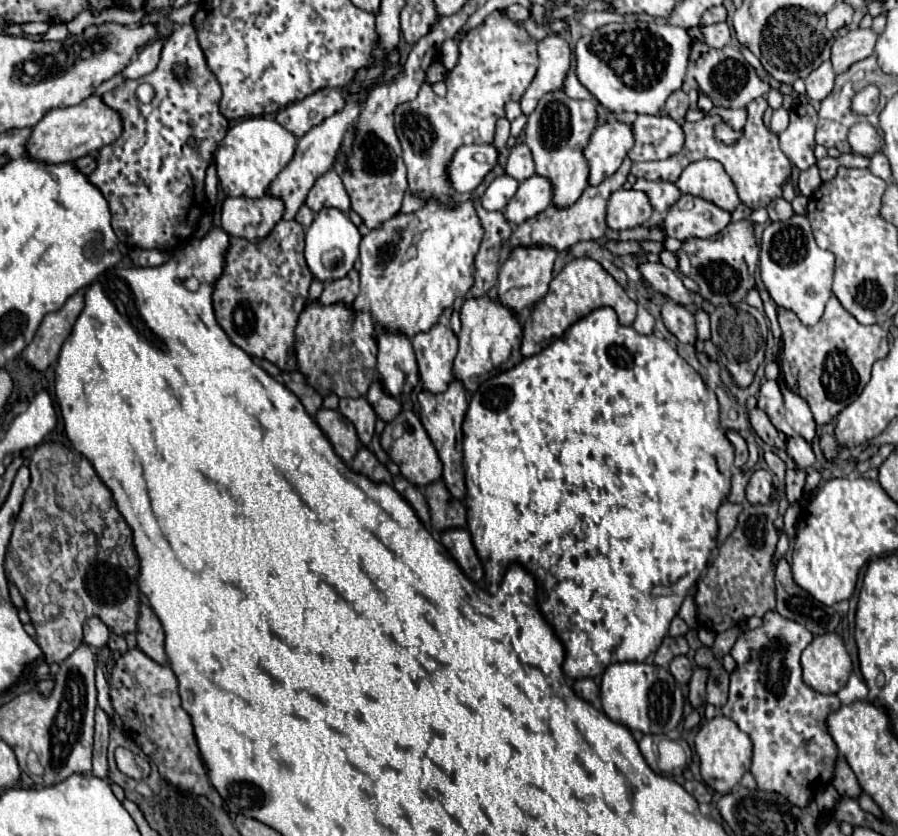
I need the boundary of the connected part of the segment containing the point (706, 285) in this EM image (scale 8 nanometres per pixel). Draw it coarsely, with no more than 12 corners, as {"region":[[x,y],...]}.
{"region":[[753,223],[685,239],[677,275],[717,307],[755,287]]}

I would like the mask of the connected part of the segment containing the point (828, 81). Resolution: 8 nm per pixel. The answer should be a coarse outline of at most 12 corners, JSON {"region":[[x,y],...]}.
{"region":[[823,61],[805,79],[809,99],[831,93],[835,71]]}

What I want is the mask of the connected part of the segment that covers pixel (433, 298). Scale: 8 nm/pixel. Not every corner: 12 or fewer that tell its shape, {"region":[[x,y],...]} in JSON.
{"region":[[429,199],[359,245],[355,309],[409,337],[471,289],[473,199]]}

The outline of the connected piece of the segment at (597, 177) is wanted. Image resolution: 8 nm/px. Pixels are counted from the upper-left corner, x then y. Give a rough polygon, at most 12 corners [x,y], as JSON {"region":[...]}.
{"region":[[623,121],[595,127],[587,145],[589,183],[615,173],[635,143]]}

